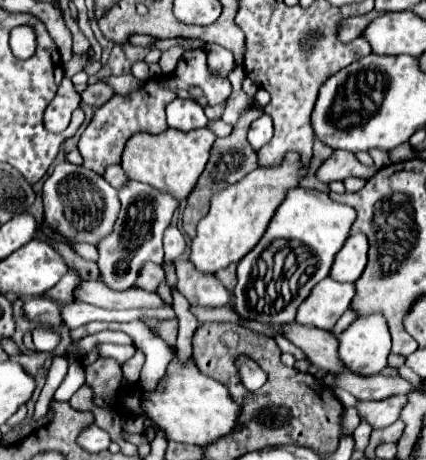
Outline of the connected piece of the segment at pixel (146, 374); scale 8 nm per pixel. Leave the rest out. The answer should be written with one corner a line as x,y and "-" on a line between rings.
131,321
131,323
87,323
75,331
71,331
71,339
81,339
89,333
97,333
103,329
117,329
128,334
135,347
139,347
145,353
145,365
141,369
141,381
139,385
143,389
151,389
155,387
155,383
163,377
163,371
167,367
167,363
171,361
171,347
159,339
157,335
153,335
141,321

